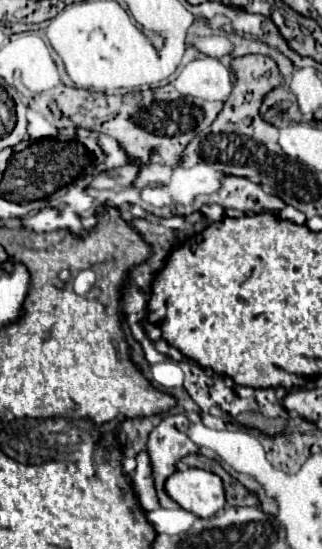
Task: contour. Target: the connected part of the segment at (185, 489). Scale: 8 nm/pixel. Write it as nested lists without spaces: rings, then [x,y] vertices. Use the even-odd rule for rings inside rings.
[[[177,470],[165,482],[165,490],[181,508],[199,518],[209,518],[225,506],[223,480],[207,470]]]

